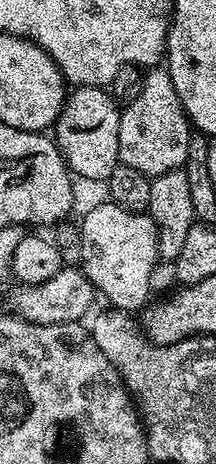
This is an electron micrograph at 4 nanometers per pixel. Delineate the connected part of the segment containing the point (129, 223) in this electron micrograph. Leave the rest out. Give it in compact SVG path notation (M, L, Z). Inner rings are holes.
M104 200L104 205L95 205L83 217L83 226L79 229L79 257L85 276L93 283L96 294L107 300L108 306L120 311L142 310L148 304L147 296L151 293L151 276L155 273L155 265L159 261L159 244L155 220L151 214L125 211L125 207L116 205L114 201Z

